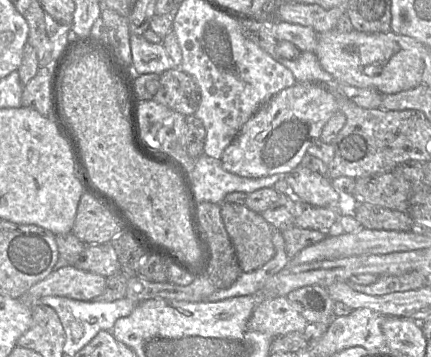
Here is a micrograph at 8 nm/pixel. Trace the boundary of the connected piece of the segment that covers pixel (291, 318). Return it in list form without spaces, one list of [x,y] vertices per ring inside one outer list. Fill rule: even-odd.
[[[285,296],[260,298],[247,328],[276,338],[291,332],[303,332],[307,324],[306,319]]]

